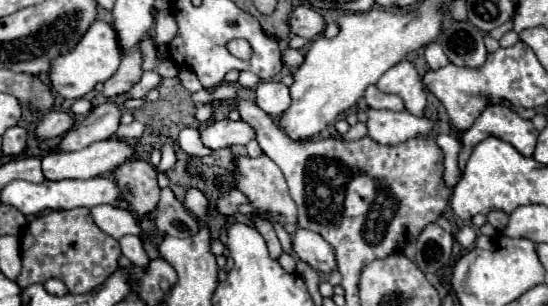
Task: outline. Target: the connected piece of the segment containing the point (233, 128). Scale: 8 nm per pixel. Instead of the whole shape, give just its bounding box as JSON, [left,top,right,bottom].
[198,121,254,151]

